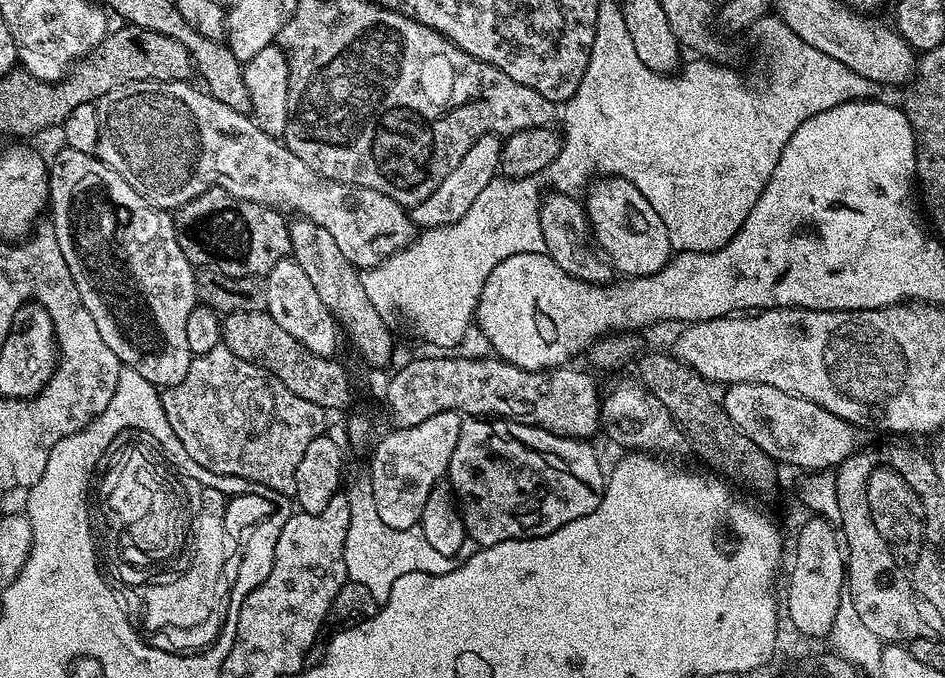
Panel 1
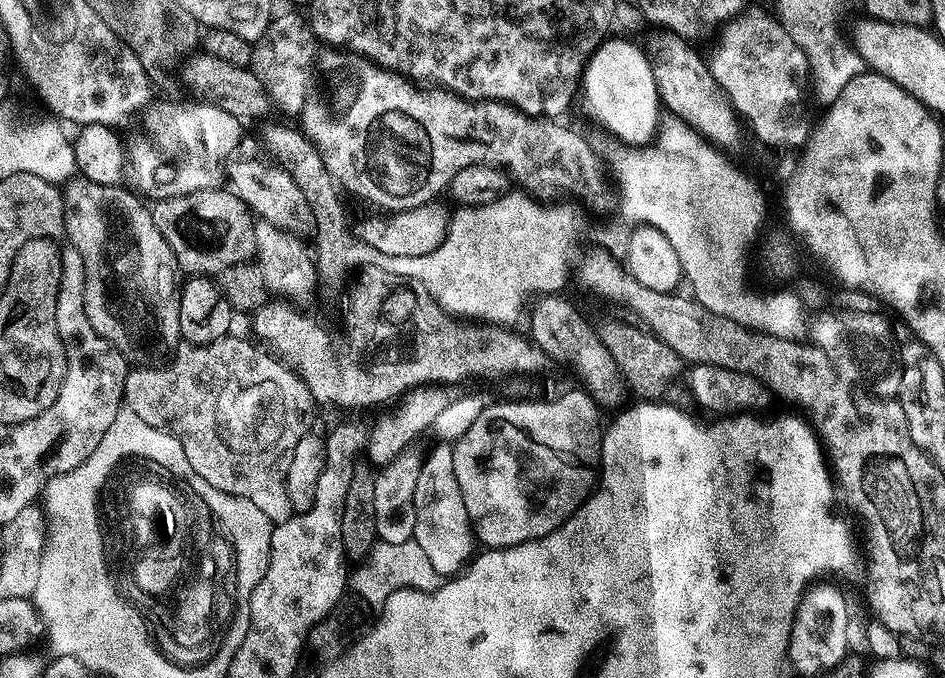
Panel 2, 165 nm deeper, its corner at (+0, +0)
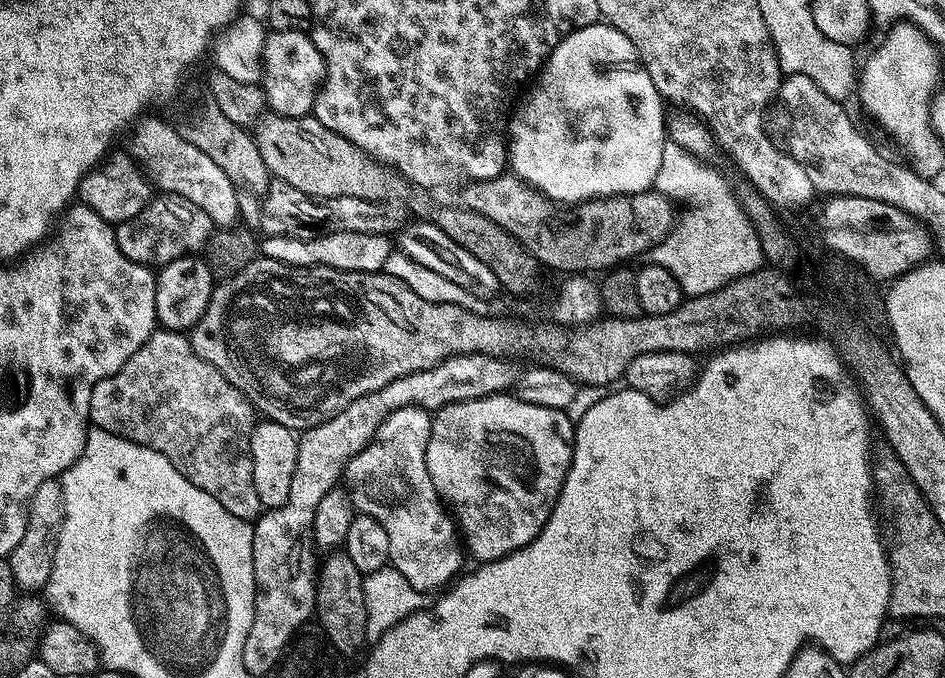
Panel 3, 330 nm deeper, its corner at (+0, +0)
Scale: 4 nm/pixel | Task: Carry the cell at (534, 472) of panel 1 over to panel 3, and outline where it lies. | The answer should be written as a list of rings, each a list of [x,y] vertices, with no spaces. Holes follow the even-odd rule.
[[[497,394],[494,396],[484,396],[480,400],[464,400],[461,404],[448,404],[444,408],[438,409],[438,411],[435,412],[432,416],[432,433],[430,434],[430,438],[428,439],[428,449],[426,450],[426,466],[428,467],[428,473],[430,474],[430,478],[434,482],[434,486],[436,487],[436,490],[440,495],[441,501],[443,501],[443,503],[447,505],[447,507],[451,509],[451,511],[454,513],[455,521],[458,523],[459,531],[462,533],[463,543],[466,545],[466,548],[468,544],[469,549],[467,548],[467,551],[470,553],[470,556],[470,551],[472,551],[472,556],[474,559],[476,559],[476,562],[487,562],[490,560],[497,560],[498,558],[502,558],[503,556],[509,556],[510,553],[514,550],[524,548],[530,542],[534,542],[534,538],[536,537],[536,535],[538,535],[539,532],[541,532],[546,526],[546,522],[550,518],[550,514],[554,510],[554,506],[558,502],[558,498],[561,495],[560,491],[562,490],[562,486],[566,482],[568,471],[570,470],[570,466],[572,465],[573,441],[570,439],[570,437],[573,435],[574,428],[571,423],[568,425],[568,415],[569,413],[567,411],[558,408],[534,406],[530,402],[522,402],[514,394]]]

